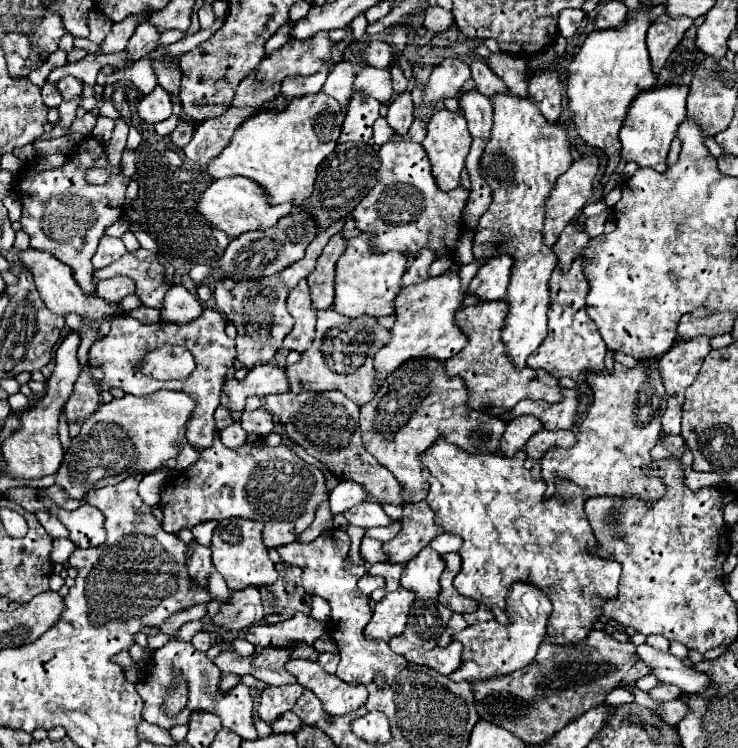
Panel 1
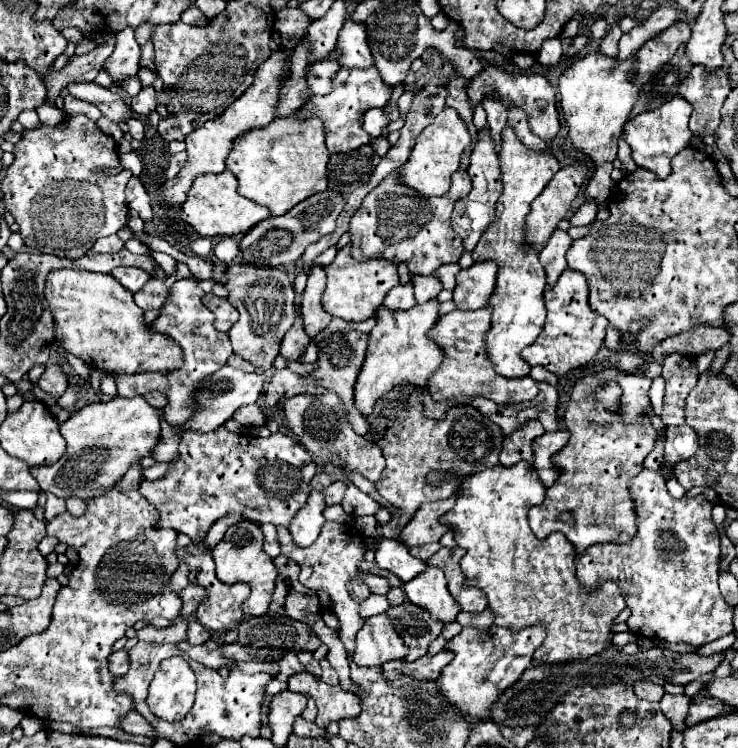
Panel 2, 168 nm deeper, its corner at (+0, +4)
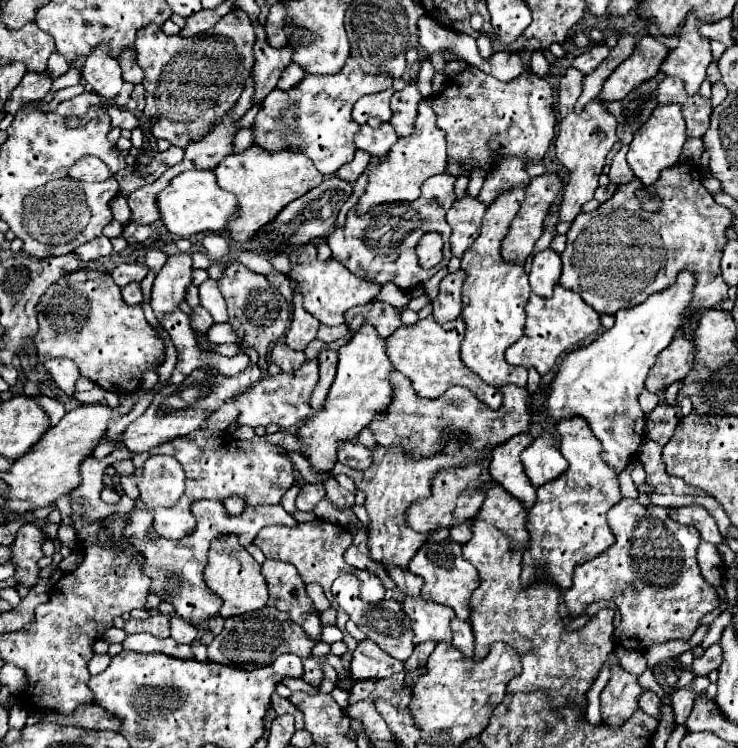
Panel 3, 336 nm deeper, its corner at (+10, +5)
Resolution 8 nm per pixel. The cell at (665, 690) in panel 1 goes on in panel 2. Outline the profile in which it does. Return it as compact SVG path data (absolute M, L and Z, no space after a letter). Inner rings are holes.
M666 693L662 699L660 699L660 709L662 713L672 721L672 725L678 729L678 731L684 731L686 725L684 725L684 719L688 715L688 703L690 699L686 695L670 695Z

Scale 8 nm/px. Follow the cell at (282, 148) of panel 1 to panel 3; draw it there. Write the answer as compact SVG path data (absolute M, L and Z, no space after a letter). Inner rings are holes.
M250 146L242 154L226 156L218 168L214 168L218 186L222 190L234 192L238 198L238 214L230 218L228 232L230 238L236 242L250 242L258 230L272 222L280 210L290 204L292 200L300 198L302 194L316 188L324 176L316 170L312 160L304 154L294 154L292 150L268 154L266 150L260 150L258 146Z

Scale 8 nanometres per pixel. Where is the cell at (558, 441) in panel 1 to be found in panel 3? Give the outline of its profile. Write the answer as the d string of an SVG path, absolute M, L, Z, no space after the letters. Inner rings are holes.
M542 434L522 452L524 472L534 488L562 476L566 472L566 460L554 444L550 434Z

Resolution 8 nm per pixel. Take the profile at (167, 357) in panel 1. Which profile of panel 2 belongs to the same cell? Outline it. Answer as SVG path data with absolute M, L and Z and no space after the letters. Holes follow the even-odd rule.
M56 269L50 271L44 289L48 307L56 321L56 341L92 367L106 373L172 373L184 365L182 347L168 335L152 333L144 323L144 311L134 303L132 293L112 275Z

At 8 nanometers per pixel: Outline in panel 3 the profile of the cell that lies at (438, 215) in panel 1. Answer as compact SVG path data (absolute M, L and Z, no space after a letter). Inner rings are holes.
M437 174L428 178L421 187L421 195L412 202L391 202L374 206L370 212L364 216L356 216L354 210L348 212L346 224L342 228L336 228L328 238L328 246L332 248L332 258L344 264L352 274L376 282L376 284L386 284L394 282L400 290L408 292L412 286L420 286L426 282L430 276L434 276L440 268L448 266L450 260L450 226L446 222L446 210L454 204L454 176L448 174ZM426 232L440 232L444 238L444 258L442 262L432 268L424 270L418 264L416 258L416 244Z

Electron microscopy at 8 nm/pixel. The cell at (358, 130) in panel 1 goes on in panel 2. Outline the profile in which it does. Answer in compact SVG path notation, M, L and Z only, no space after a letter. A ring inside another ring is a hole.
M368 109L364 113L364 119L362 119L362 127L364 131L370 135L370 137L380 137L382 135L382 129L390 123L390 119L384 115L382 109Z

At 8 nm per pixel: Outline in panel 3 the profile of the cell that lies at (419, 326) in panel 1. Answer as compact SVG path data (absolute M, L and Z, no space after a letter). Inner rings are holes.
M366 322L350 340L338 350L338 374L330 386L324 410L312 414L296 428L296 438L302 442L302 456L318 474L328 474L338 462L336 450L344 440L352 440L366 428L392 400L390 372L394 370L386 356L386 340L378 338L376 330Z

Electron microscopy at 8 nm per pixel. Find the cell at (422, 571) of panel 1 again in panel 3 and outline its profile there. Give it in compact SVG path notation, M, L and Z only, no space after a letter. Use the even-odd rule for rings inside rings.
M416 596L404 600L404 612L412 620L414 644L422 644L426 640L450 644L450 620L454 618L454 610L436 602L426 602L422 596Z

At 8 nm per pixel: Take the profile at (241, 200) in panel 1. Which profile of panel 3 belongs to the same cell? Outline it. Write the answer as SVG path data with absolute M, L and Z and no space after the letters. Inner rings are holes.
M190 170L176 176L158 196L156 204L160 210L160 220L164 226L180 236L190 238L200 232L222 232L228 224L228 218L236 212L236 196L218 186L212 170Z

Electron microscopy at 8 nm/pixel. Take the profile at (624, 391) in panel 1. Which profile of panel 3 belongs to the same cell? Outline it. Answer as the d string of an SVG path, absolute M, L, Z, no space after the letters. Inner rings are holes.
M582 418L572 420L560 420L556 424L556 432L560 434L560 452L568 460L568 470L560 478L540 486L536 490L536 504L528 514L529 548L523 550L523 569L520 574L522 586L532 586L536 582L550 582L558 586L560 590L568 590L572 586L572 572L574 566L584 564L586 560L598 556L602 550L614 544L614 534L610 532L610 526L606 522L606 512L620 502L620 490L618 490L618 476L616 472L606 466L600 458L600 442L592 434L590 426Z

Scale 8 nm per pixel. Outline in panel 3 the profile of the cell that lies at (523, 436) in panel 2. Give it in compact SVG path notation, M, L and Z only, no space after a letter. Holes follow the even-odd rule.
M518 434L510 438L504 444L498 444L492 450L492 460L490 460L490 476L494 484L500 484L506 488L508 494L512 494L516 500L524 504L524 510L530 512L530 506L534 506L534 492L536 488L530 486L526 472L520 462L520 454L526 446L530 446L534 438L530 434Z

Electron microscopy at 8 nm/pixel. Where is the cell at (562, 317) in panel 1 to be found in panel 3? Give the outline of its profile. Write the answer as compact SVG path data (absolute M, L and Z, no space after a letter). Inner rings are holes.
M558 284L554 288L554 298L540 298L536 294L530 296L526 304L524 336L506 350L506 362L512 366L536 368L540 374L546 374L560 354L574 350L576 344L596 334L600 328L600 314L592 310L576 292L566 290Z

